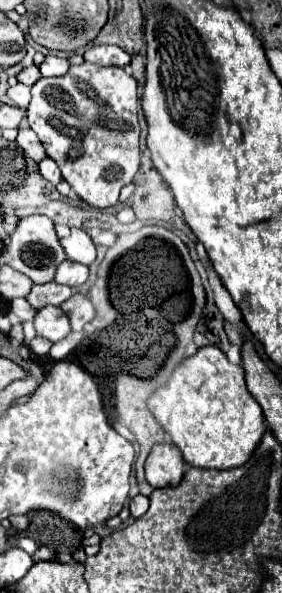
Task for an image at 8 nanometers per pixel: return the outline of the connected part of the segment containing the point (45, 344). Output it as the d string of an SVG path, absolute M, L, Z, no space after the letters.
M36 336L28 346L30 346L30 350L32 350L36 356L46 356L46 354L48 354L48 350L50 350L50 346L52 346L52 342L50 342L50 340L46 340L46 338Z

